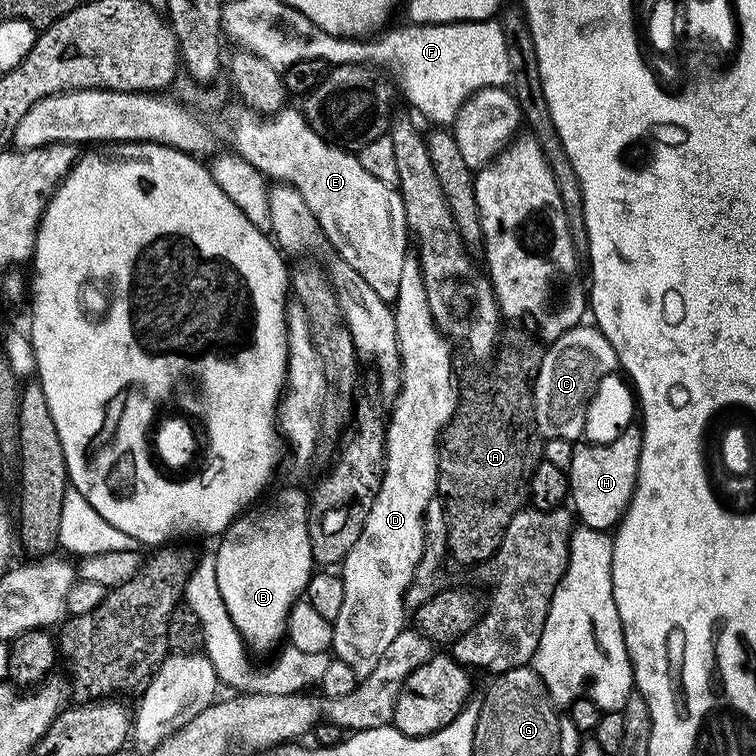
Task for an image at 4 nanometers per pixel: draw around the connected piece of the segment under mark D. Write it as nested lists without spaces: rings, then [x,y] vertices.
[[[415,255],[406,256],[402,262],[402,282],[398,282],[394,313],[400,356],[400,389],[393,399],[394,408],[390,410],[385,427],[382,484],[375,495],[370,514],[363,523],[358,541],[354,542],[353,549],[340,566],[344,597],[332,626],[333,655],[350,666],[359,679],[364,679],[374,670],[394,638],[405,629],[407,611],[404,595],[416,576],[417,564],[424,549],[423,515],[429,502],[437,495],[439,437],[445,425],[456,415],[460,397],[459,390],[454,386],[453,349],[430,314],[430,302],[420,273],[420,262]]]

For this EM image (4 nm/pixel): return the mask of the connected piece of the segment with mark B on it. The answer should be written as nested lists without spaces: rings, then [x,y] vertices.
[[[284,488],[261,508],[253,507],[237,516],[219,541],[220,550],[215,553],[218,586],[226,610],[249,649],[264,652],[285,639],[292,605],[301,599],[313,576],[308,498],[309,493],[300,488]]]

